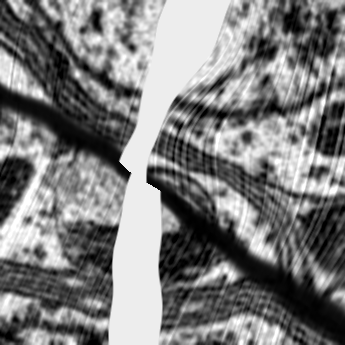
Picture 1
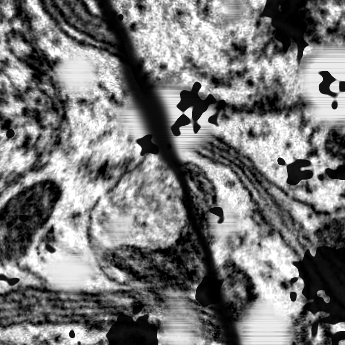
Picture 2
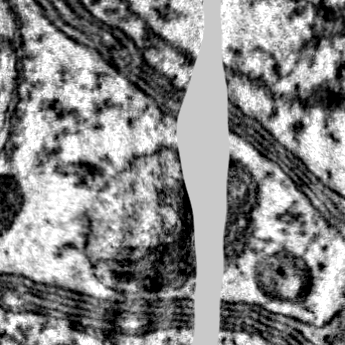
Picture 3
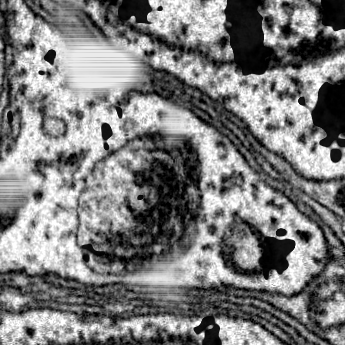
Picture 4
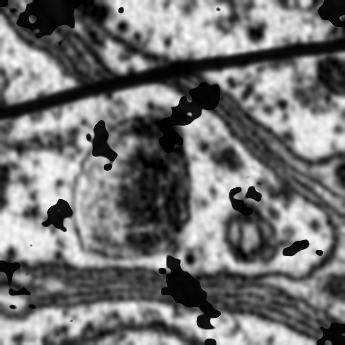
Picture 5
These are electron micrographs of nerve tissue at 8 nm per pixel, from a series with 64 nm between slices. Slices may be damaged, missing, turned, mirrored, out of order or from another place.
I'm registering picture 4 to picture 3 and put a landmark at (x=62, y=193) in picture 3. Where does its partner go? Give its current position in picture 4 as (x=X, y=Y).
(x=57, y=185)

